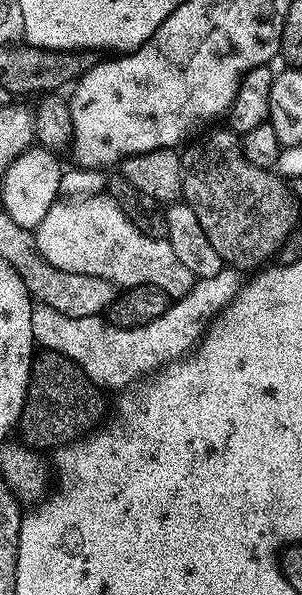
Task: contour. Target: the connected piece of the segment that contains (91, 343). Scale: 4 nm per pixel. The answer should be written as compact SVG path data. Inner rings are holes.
M230 265L224 266L223 271L213 277L196 279L189 293L174 300L161 317L137 327L121 327L103 315L71 317L36 302L31 308L33 337L40 348L69 357L69 361L77 364L96 387L122 388L132 384L139 377L137 375L152 372L168 361L184 356L202 340L211 320L234 299L240 286L240 272Z

